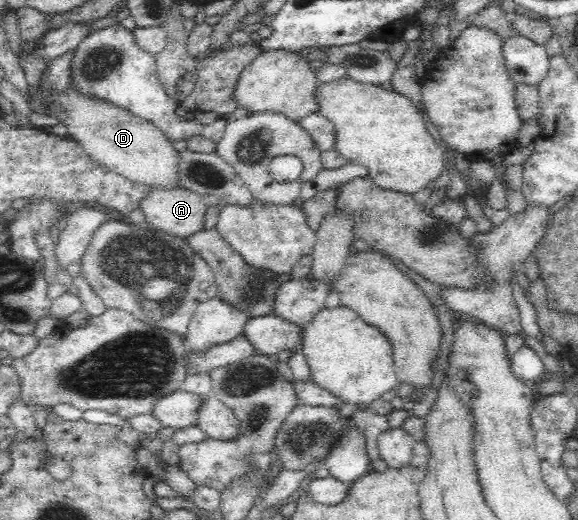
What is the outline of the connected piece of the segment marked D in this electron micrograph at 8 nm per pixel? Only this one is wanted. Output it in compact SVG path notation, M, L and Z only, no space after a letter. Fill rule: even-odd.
M72 89L69 96L57 94L52 102L67 108L69 112L59 121L67 127L67 137L77 141L94 163L107 167L132 183L164 189L184 188L178 180L180 151L149 121L105 101L80 96Z

